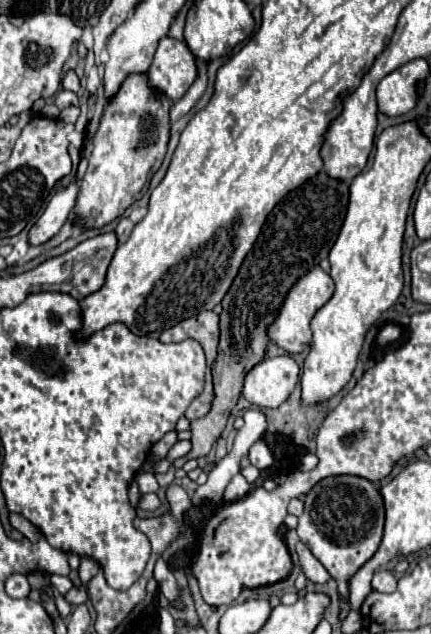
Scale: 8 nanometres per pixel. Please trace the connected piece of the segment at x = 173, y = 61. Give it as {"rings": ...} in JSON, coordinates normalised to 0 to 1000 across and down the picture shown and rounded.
{"rings":[[[383,58],[369,68],[355,99],[341,112],[346,137],[383,150],[392,159],[411,159],[425,153],[452,121],[457,106],[448,84],[434,77],[434,68]]]}

